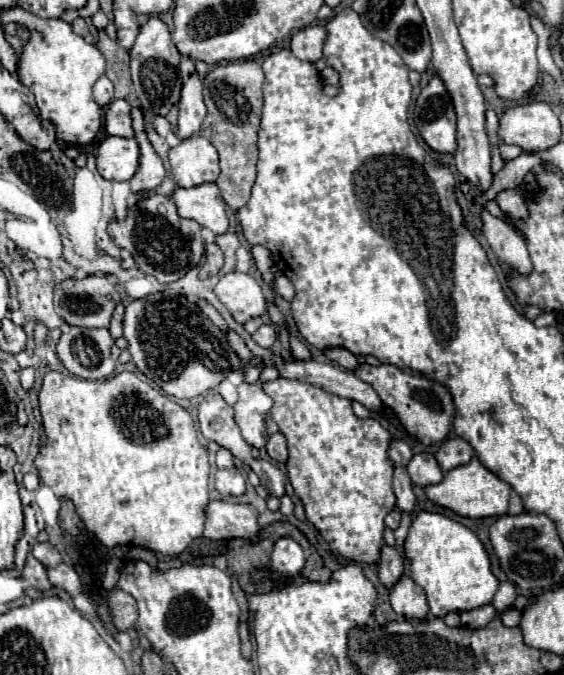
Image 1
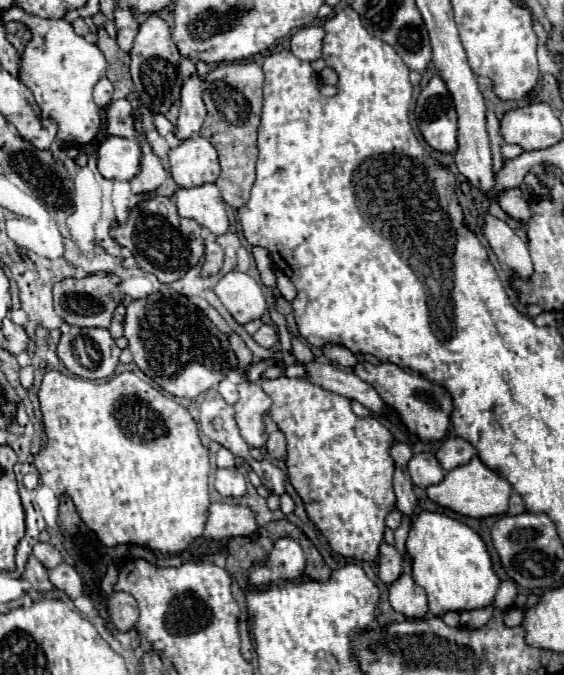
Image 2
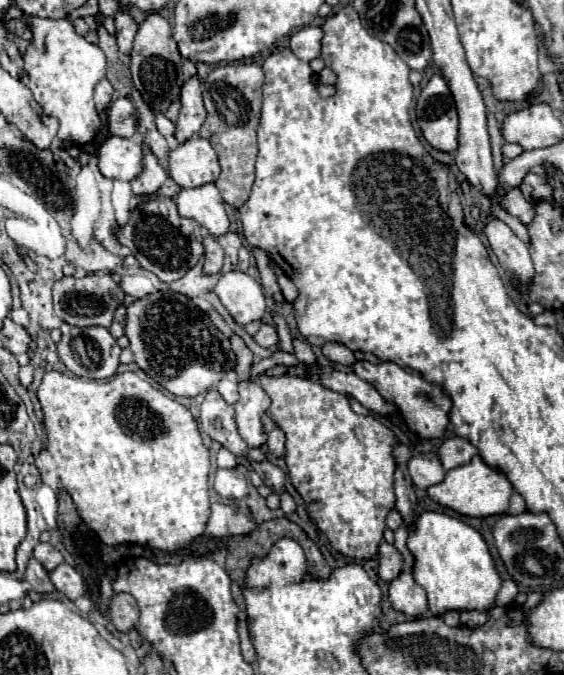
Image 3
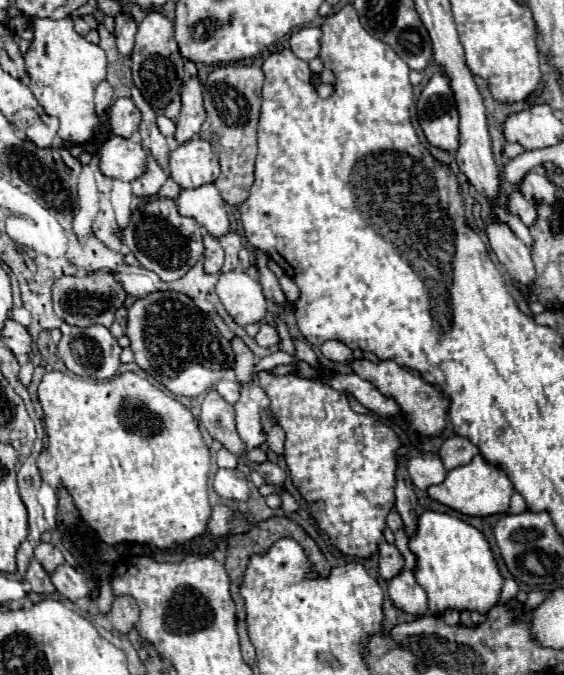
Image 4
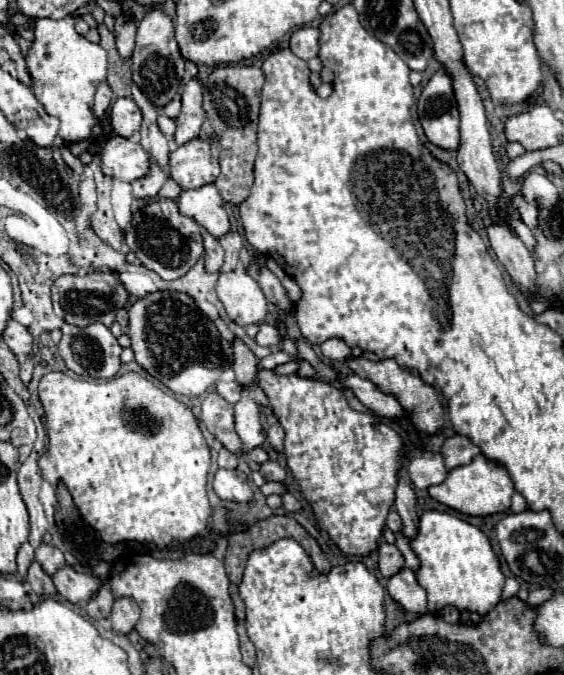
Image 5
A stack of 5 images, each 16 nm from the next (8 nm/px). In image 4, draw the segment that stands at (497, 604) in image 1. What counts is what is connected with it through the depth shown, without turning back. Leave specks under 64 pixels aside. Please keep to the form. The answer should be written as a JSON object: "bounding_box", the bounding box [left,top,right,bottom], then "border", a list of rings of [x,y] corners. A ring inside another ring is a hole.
{"bounding_box":[498,578,518,604],"border":[[[508,578],[506,582],[504,582],[504,586],[502,586],[498,604],[508,604],[510,600],[514,600],[516,598],[516,594],[518,594],[518,582],[514,580],[514,578]]]}

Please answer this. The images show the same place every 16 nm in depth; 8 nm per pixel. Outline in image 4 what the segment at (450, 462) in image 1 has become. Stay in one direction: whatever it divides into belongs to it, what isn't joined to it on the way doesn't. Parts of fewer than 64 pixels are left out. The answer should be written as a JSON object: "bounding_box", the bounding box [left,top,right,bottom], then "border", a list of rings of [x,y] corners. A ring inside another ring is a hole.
{"bounding_box":[440,436,478,470],"border":[[[452,436],[452,438],[446,438],[444,444],[440,446],[440,458],[442,458],[442,464],[446,470],[452,470],[456,466],[462,466],[462,464],[468,464],[476,454],[478,454],[478,448],[462,438],[462,436]]]}

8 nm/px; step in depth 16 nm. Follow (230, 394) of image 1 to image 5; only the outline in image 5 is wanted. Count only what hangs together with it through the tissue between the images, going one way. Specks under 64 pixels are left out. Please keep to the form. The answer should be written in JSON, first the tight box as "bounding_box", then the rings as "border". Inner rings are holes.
{"bounding_box":[216,382,240,404],"border":[[[218,382],[216,390],[230,404],[236,404],[240,400],[240,384],[236,382]]]}

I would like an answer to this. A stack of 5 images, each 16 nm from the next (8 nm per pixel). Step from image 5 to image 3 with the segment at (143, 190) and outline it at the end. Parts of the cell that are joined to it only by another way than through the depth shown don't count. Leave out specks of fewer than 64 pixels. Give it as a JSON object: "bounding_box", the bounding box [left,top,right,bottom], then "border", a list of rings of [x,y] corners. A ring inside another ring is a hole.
{"bounding_box":[130,144,168,194],"border":[[[142,144],[142,148],[144,148],[144,168],[142,168],[140,176],[136,176],[130,182],[132,184],[132,192],[134,194],[154,194],[164,184],[168,174],[160,166],[156,156],[152,156],[152,150],[146,144]]]}

